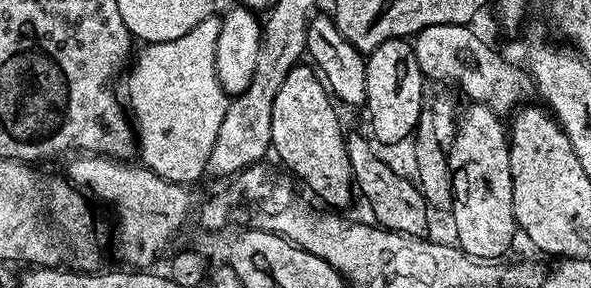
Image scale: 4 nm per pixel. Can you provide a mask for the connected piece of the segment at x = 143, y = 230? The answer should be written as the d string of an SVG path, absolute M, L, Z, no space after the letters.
M80 154L71 161L65 172L66 178L76 187L86 189L92 196L95 194L101 202L108 203L115 210L115 215L119 218L119 255L127 262L124 264L135 269L150 268L151 262L178 237L179 230L186 225L187 214L191 211L191 195L187 192L190 190L182 183L171 183L153 173L148 167L136 165L131 161L109 159L105 155L85 154Z

